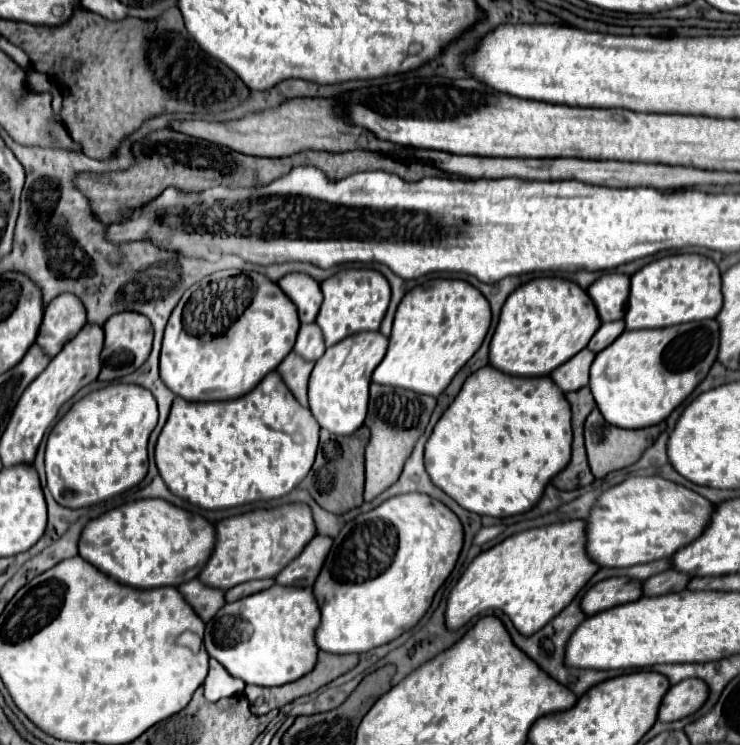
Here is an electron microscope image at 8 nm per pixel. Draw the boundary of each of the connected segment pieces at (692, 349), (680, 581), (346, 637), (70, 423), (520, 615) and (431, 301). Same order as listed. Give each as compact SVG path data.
M715 319L669 329L623 331L607 349L595 355L591 365L589 387L601 415L621 429L643 429L665 421L705 379L717 359L717 345L719 325Z
M667 569L643 581L641 589L645 597L653 597L653 595L667 595L673 591L683 591L687 583L689 583L689 577L685 577L683 573L677 573L675 569Z
M395 495L369 513L347 521L333 539L333 547L313 585L313 595L321 607L321 623L315 631L315 643L327 653L365 653L397 639L409 631L429 609L435 591L443 585L455 567L463 547L463 527L457 515L441 501L419 495Z
M113 383L79 399L69 409L69 413L53 427L47 439L45 473L47 473L47 487L53 499L63 507L79 509L89 507L93 503L101 503L119 493L125 493L127 489L141 483L143 477L147 475L147 441L157 425L157 417L159 411L153 393L137 385Z
M567 521L567 523L553 523L547 527L537 527L537 529L527 529L521 533L515 533L507 537L505 541L497 543L495 547L479 553L461 579L455 583L447 597L447 609L445 609L445 627L449 631L457 631L465 623L469 623L477 615L485 613L495 613L501 611L505 613L515 629L523 633L525 637L537 633L543 625L547 625L569 601L581 591L581 587L593 577L593 573L599 569L593 565L593 561L585 561L585 521Z
M431 279L413 287L397 307L391 345L385 359L373 371L373 383L413 389L439 397L455 373L481 347L491 325L491 309L485 297L461 279Z

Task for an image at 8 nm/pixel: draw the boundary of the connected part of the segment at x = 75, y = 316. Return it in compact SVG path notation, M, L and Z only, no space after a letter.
M63 293L55 297L49 307L45 307L43 323L39 327L37 345L49 355L51 359L63 349L67 341L71 341L79 329L85 325L85 309L77 297L71 293Z

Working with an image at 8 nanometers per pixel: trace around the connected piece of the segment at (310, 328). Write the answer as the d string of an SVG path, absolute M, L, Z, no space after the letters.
M315 323L301 325L293 351L297 355L301 355L303 359L313 361L313 363L317 359L321 359L323 353L325 353L325 343L323 343L323 337L321 337L321 329L317 329Z

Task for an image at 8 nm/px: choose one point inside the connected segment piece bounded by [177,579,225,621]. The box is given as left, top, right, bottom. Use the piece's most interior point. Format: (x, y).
(206, 602)

